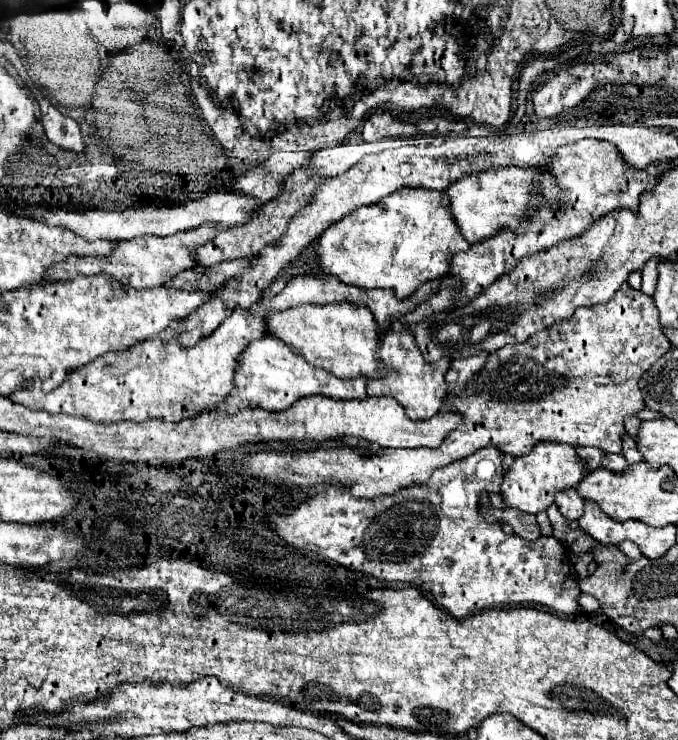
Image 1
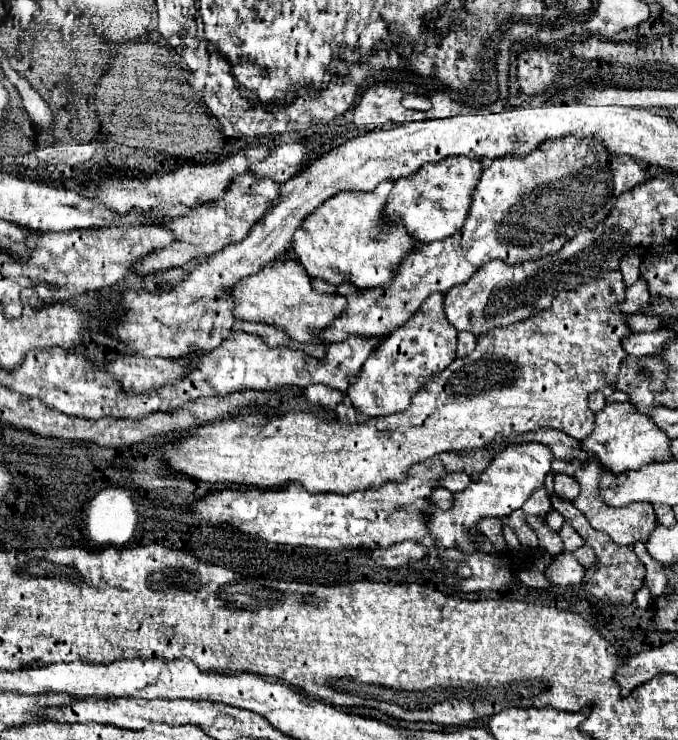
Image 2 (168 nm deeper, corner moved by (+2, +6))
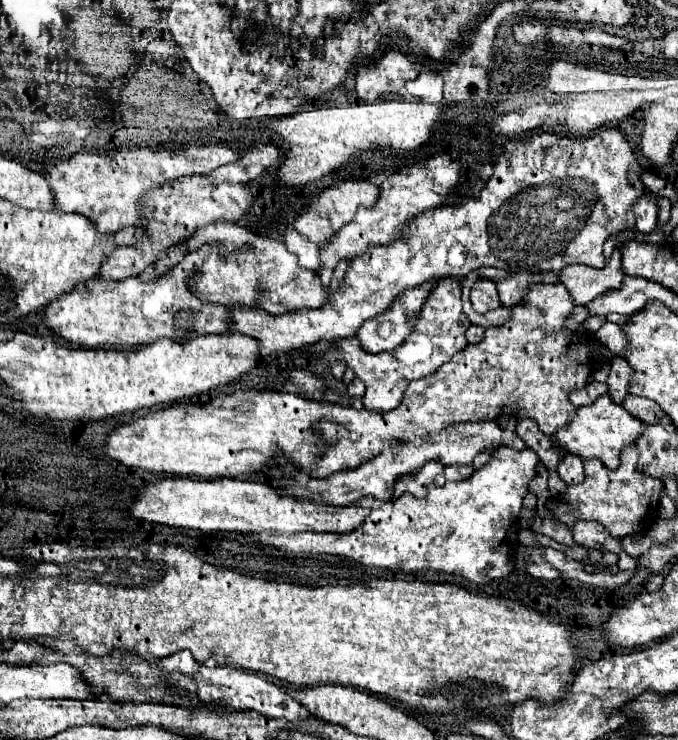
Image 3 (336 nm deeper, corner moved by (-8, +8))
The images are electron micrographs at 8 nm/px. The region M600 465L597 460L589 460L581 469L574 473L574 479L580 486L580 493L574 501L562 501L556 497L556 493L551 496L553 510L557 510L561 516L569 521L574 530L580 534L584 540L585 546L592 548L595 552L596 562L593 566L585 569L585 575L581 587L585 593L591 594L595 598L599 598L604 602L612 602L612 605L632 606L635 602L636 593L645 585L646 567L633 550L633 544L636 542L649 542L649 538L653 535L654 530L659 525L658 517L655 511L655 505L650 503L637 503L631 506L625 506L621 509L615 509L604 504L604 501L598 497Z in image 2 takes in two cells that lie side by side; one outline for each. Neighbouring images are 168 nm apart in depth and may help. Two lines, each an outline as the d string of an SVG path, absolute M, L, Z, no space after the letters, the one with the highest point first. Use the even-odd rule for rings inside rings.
M589 460L581 469L574 473L574 479L580 486L580 493L574 498L572 504L575 508L584 514L587 522L594 530L599 530L603 535L608 535L614 542L621 545L633 545L636 542L649 542L654 530L659 525L658 517L655 511L655 505L650 503L637 503L631 506L625 506L621 509L615 509L604 504L604 501L598 497L600 465L597 460Z
M556 493L551 496L553 510L557 510L561 516L569 521L574 530L580 534L585 546L592 548L595 552L596 562L593 566L585 569L585 575L581 587L585 593L591 594L604 602L612 602L612 605L632 606L635 602L636 593L645 585L646 567L633 550L633 545L621 545L611 540L608 535L603 535L599 530L594 530L582 512L575 508L572 501L562 501L556 497Z

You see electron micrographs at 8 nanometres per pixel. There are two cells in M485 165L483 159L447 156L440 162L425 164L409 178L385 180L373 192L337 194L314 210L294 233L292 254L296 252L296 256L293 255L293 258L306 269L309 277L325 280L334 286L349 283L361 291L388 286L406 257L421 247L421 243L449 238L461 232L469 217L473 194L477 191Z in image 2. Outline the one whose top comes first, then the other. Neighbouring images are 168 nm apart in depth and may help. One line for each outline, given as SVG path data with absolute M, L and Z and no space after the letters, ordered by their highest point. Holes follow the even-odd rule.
M447 156L440 162L425 164L409 178L394 181L393 193L387 202L387 221L405 223L410 234L421 243L449 238L461 232L473 205L473 194L485 170L483 159L468 156Z
M385 180L376 186L373 192L340 193L326 200L306 218L306 221L302 222L302 227L298 228L297 233L294 233L292 247L292 254L296 252L296 256L293 255L294 260L299 261L309 277L325 280L334 286L349 283L357 286L361 291L388 286L406 257L409 257L413 250L421 247L421 242L410 234L405 223L387 221L387 202L393 189L394 181Z

